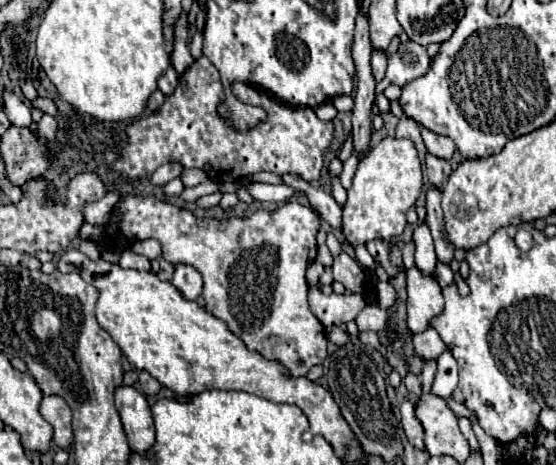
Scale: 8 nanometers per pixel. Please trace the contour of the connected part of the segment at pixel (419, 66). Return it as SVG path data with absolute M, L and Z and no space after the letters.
M409 40L409 42L401 42L399 50L395 54L389 54L387 56L387 72L385 72L385 78L377 84L377 92L383 92L389 84L395 84L395 86L405 86L409 84L411 80L423 76L429 68L429 62L431 58L427 56L427 50Z

